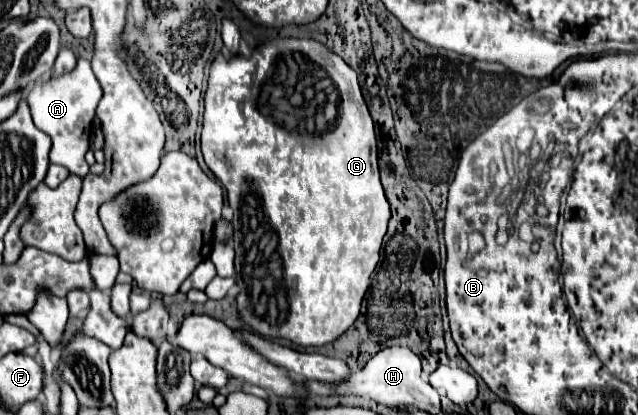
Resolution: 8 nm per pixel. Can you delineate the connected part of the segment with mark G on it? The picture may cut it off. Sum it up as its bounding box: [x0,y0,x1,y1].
[201,39,391,347]

